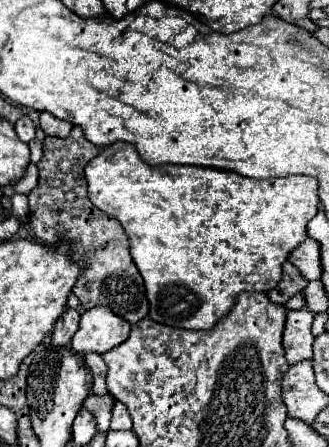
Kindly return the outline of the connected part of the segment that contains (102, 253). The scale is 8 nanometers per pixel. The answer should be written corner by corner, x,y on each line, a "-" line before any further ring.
73,126
67,138
47,136
43,140
43,158
37,162
39,184
27,194
29,224
43,244
55,246
69,240
73,246
71,254
85,258
83,272
73,286
73,294
79,298
83,310
85,304
105,304
121,318
135,324
147,316
149,304
145,298
143,278
129,254
127,234
117,220
95,208
87,198
83,168
97,154
99,148
87,142
77,126

